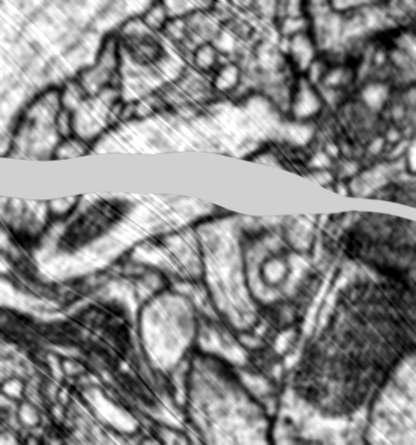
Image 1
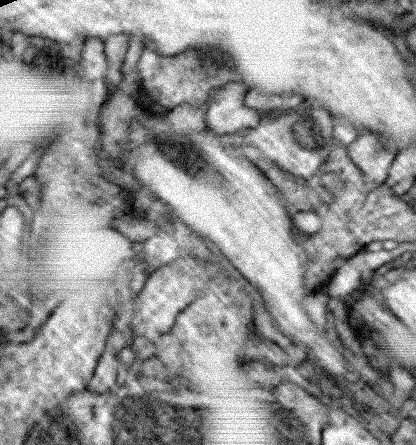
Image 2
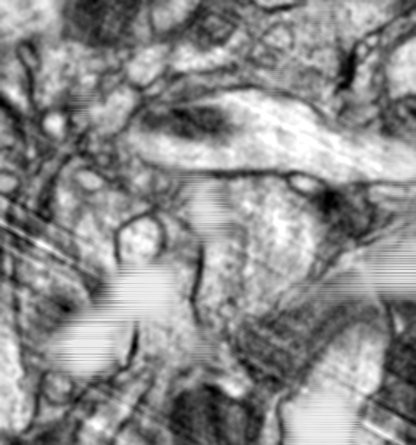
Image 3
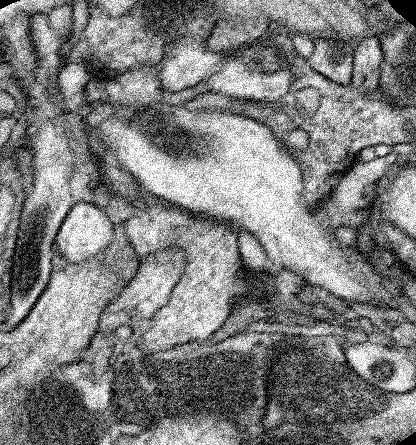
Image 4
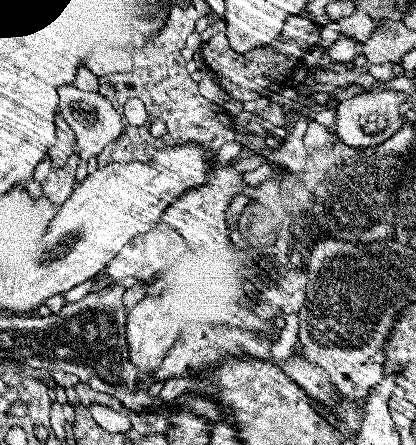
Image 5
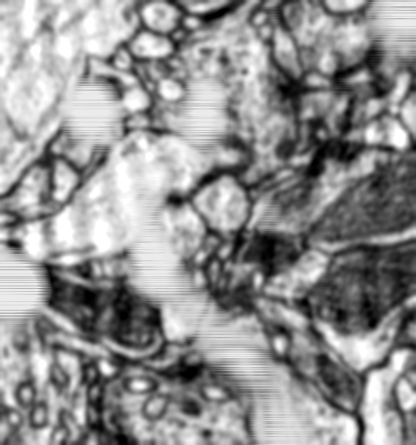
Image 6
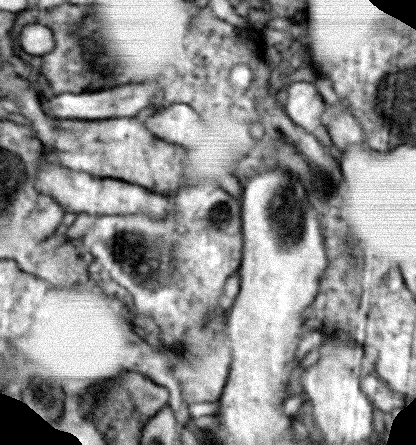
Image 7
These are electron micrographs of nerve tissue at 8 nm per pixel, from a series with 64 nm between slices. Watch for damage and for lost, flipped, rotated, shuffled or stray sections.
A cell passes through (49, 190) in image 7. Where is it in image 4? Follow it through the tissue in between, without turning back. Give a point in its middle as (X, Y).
(146, 295)

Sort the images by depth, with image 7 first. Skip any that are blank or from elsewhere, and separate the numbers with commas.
7, 3, 4, 2, 1, 5, 6

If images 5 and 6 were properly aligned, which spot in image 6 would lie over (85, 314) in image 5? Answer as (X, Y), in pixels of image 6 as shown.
(124, 293)

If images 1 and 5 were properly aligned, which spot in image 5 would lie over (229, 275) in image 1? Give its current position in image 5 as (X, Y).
(214, 244)

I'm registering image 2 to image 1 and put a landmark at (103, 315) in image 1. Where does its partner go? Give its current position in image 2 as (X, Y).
(91, 198)

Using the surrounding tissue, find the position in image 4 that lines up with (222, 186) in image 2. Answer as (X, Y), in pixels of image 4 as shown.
(188, 144)

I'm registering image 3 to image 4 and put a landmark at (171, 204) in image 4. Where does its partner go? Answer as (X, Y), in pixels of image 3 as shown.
(204, 173)

